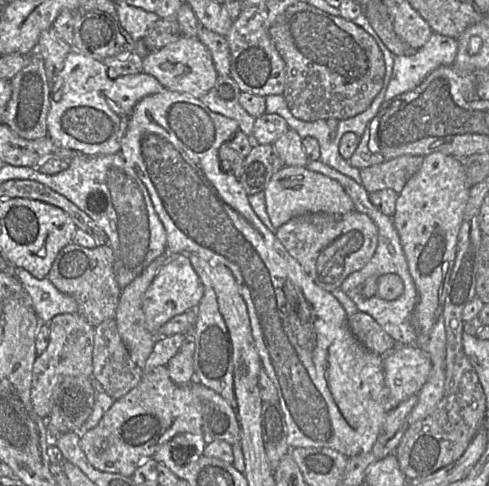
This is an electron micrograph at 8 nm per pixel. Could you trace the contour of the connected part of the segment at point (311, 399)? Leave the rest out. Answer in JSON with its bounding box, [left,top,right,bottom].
[115,88,390,458]

